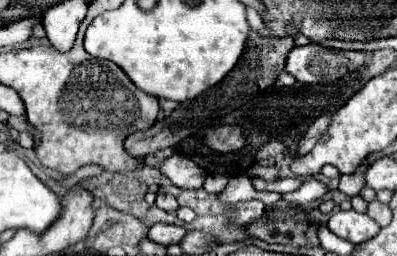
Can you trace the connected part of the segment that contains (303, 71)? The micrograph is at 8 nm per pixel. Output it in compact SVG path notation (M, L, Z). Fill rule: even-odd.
M321 44L295 46L289 56L285 70L303 84L329 84L353 72L365 64L365 52L333 50Z

